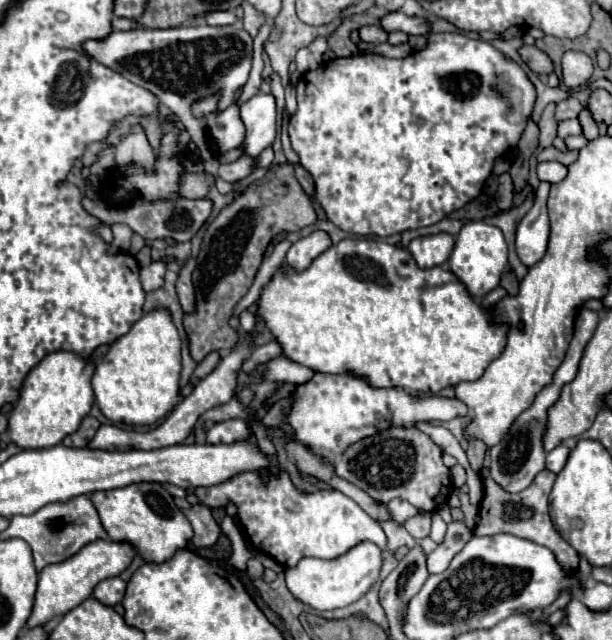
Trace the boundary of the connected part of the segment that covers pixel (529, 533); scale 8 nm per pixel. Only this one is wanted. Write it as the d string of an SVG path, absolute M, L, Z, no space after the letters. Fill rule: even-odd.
M484 468L482 472L482 482L484 482L484 498L480 502L480 522L474 528L476 536L490 536L490 534L498 534L498 532L506 532L536 544L546 546L548 550L554 552L556 560L562 566L568 566L568 574L574 574L578 570L578 554L576 550L562 540L562 536L556 532L552 520L550 520L550 504L548 504L548 496L552 492L552 486L556 482L556 474L552 474L550 470L542 470L534 482L516 494L508 494L508 490L500 490L498 482L492 482L492 478L488 478L488 468Z

